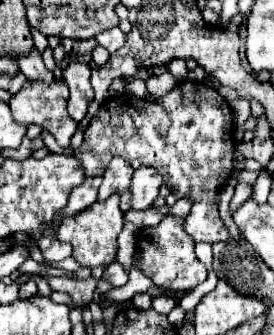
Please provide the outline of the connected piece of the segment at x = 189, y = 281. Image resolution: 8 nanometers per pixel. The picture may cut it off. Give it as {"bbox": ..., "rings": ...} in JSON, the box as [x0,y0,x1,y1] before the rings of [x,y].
{"bbox":[136,216,206,290],"rings":[[[166,216],[156,228],[144,228],[138,232],[136,238],[136,248],[142,256],[140,260],[140,270],[154,280],[154,284],[172,288],[172,290],[192,290],[200,282],[206,280],[206,266],[196,258],[194,254],[194,240],[186,236],[186,230],[182,228],[184,218],[178,216]]]}

